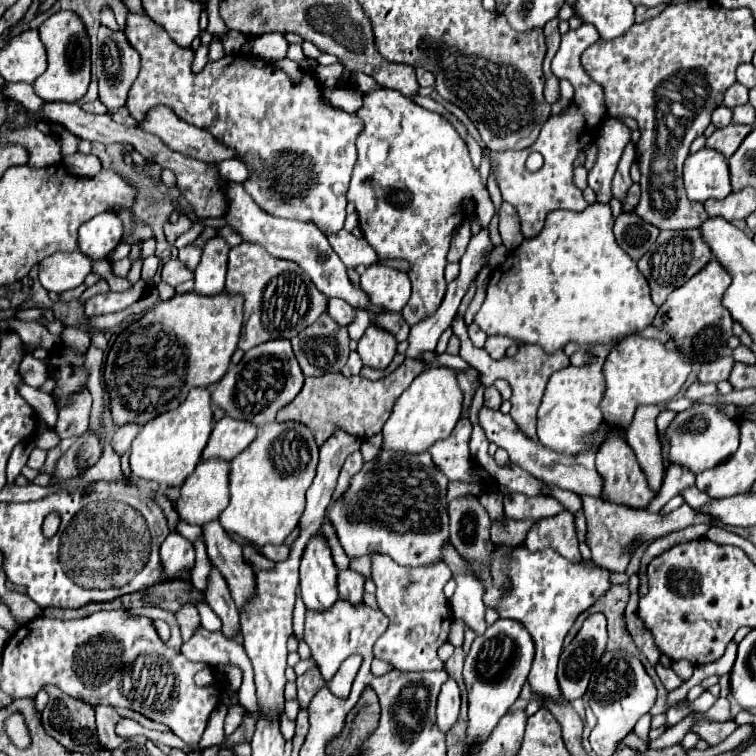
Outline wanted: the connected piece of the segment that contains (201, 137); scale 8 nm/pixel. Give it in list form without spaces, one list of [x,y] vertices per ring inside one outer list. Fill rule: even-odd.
[[[156,106],[138,126],[146,132],[156,134],[172,150],[198,158],[202,162],[218,164],[236,158],[236,152],[232,152],[232,148],[216,142],[216,138],[212,138],[212,134],[208,134],[206,130],[186,124],[166,106]]]

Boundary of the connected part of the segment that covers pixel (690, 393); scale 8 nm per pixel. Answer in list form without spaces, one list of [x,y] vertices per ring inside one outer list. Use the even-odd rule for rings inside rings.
[[[695,381],[688,390],[686,390],[686,398],[697,400],[702,398],[702,396],[706,396],[706,394],[714,394],[714,396],[718,396],[718,392],[716,392],[716,386],[714,384],[700,384],[700,382]]]

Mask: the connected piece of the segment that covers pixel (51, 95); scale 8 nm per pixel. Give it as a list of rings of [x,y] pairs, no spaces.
[[[60,10],[42,22],[38,32],[48,52],[48,68],[34,82],[36,96],[44,102],[78,102],[90,84],[90,40],[84,22],[76,12]]]

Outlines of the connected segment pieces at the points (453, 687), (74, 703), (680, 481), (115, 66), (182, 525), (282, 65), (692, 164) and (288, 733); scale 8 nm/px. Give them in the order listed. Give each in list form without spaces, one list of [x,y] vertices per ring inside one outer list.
[[[448,678],[448,682],[444,682],[438,696],[438,708],[436,708],[438,728],[442,732],[448,732],[456,722],[458,712],[460,712],[460,690],[458,684],[452,678]]]
[[[56,686],[44,688],[50,694],[50,702],[42,714],[42,724],[48,736],[60,742],[66,750],[82,752],[82,740],[96,732],[94,708],[82,700],[70,698]]]
[[[670,466],[658,496],[652,500],[652,504],[649,504],[646,510],[652,513],[659,513],[670,498],[674,498],[676,494],[680,494],[684,488],[690,488],[690,486],[694,486],[692,470],[684,470],[682,466]]]
[[[100,26],[98,30],[98,48],[100,48],[100,56],[98,56],[98,72],[96,72],[96,80],[98,80],[98,100],[106,106],[106,108],[122,108],[126,104],[128,98],[128,90],[134,84],[138,70],[140,70],[140,56],[138,52],[128,44],[126,36],[122,30],[112,32],[106,26]]]
[[[178,520],[178,532],[184,536],[184,538],[188,538],[190,542],[194,542],[198,536],[200,536],[200,528],[198,526],[192,526],[192,524],[188,524],[188,522],[184,522],[184,520]]]
[[[284,58],[284,60],[278,60],[278,62],[276,62],[276,66],[288,74],[288,78],[292,80],[292,84],[294,84],[294,86],[298,86],[298,84],[302,82],[304,74],[302,74],[302,70],[300,70],[300,66],[298,66],[296,62],[292,62],[292,60]]]
[[[712,148],[690,154],[684,162],[684,186],[690,200],[726,198],[732,192],[728,160]]]
[[[282,712],[280,714],[280,732],[282,732],[285,741],[292,740],[295,734],[295,727],[295,722],[286,716],[286,712]]]

